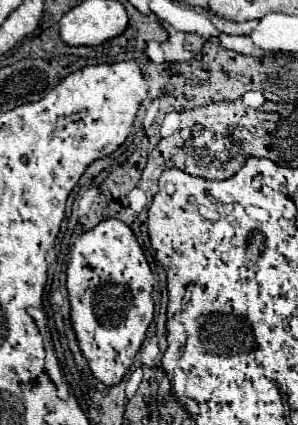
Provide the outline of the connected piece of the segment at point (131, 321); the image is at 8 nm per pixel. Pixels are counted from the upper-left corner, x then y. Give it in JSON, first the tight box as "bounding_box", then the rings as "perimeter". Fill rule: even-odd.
{"bounding_box":[67,218,154,386],"perimeter":[[[117,218],[101,220],[95,228],[87,230],[75,240],[69,266],[67,266],[67,292],[69,292],[69,302],[71,302],[71,322],[79,340],[81,354],[85,356],[93,376],[99,378],[107,386],[113,386],[119,380],[123,380],[129,366],[133,364],[137,350],[141,348],[141,342],[145,340],[147,328],[154,317],[151,290],[153,290],[151,268],[145,260],[145,254],[133,230],[125,222]]]}

